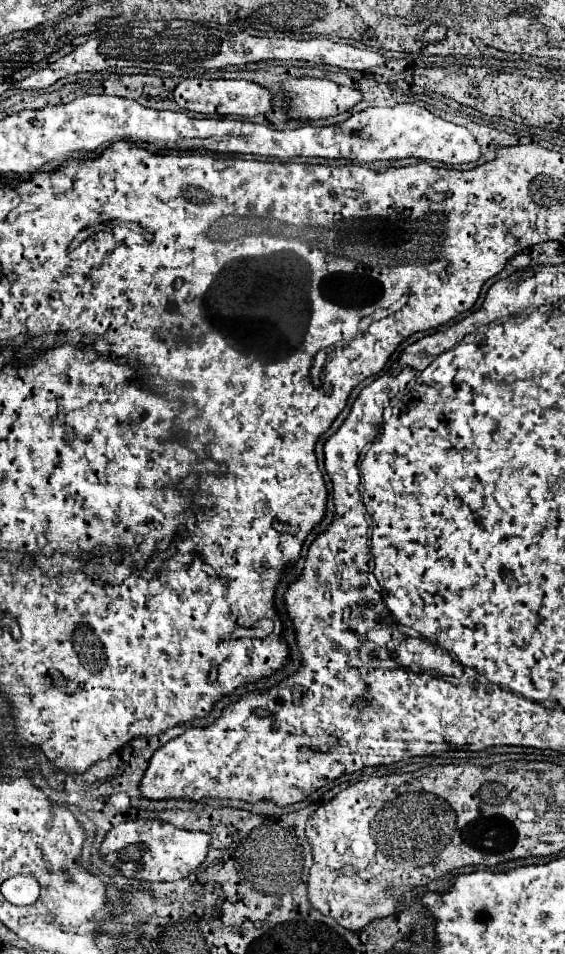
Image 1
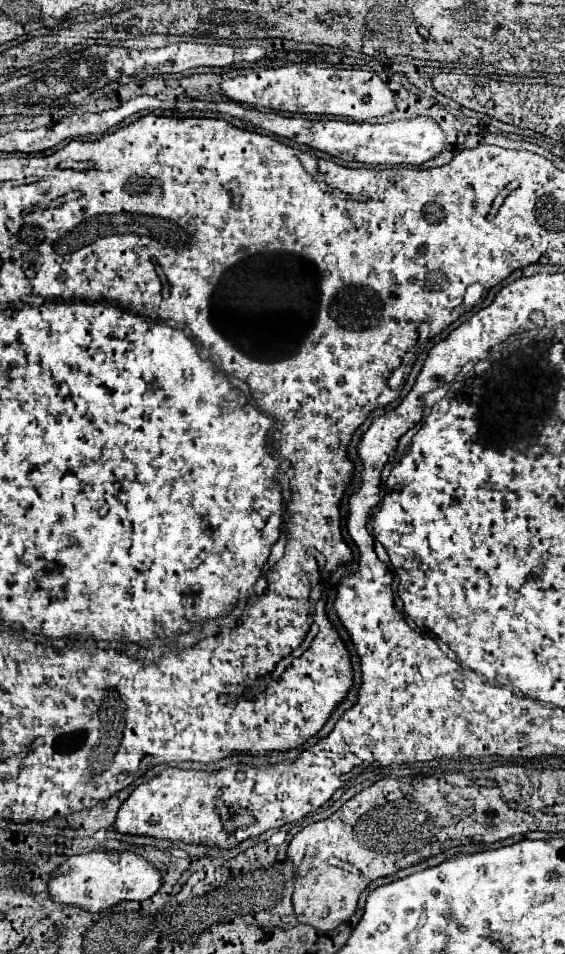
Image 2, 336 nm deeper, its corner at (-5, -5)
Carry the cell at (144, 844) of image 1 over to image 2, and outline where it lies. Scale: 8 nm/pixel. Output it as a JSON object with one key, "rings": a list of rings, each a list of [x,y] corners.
{"rings":[[[88,852],[68,858],[50,878],[50,896],[60,904],[76,904],[88,912],[102,912],[122,900],[148,900],[162,886],[162,874],[134,852]]]}

